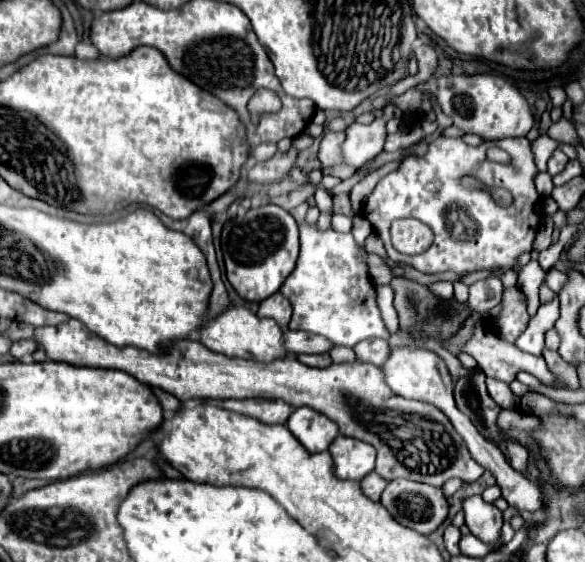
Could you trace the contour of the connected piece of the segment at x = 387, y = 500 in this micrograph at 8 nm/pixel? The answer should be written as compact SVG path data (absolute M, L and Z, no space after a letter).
M409 479L391 481L381 495L381 503L391 513L391 517L395 521L399 521L401 525L405 525L405 527L409 527L421 535L433 533L445 521L445 517L449 513L449 505L447 505L447 499L443 497L441 489L425 485L425 483L415 483Z

